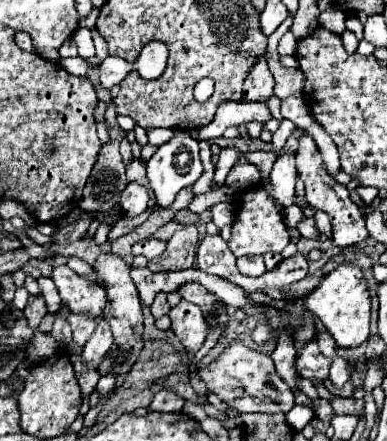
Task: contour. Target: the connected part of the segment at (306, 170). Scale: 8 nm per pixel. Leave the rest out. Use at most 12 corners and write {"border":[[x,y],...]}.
{"border":[[309,135],[297,171],[315,209],[329,215],[339,247],[369,237],[361,207],[325,169]]}

